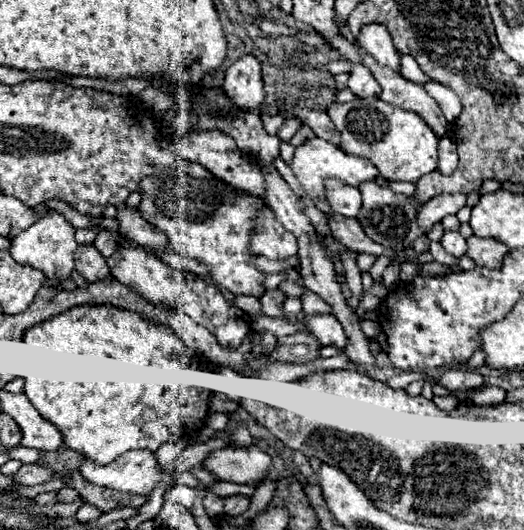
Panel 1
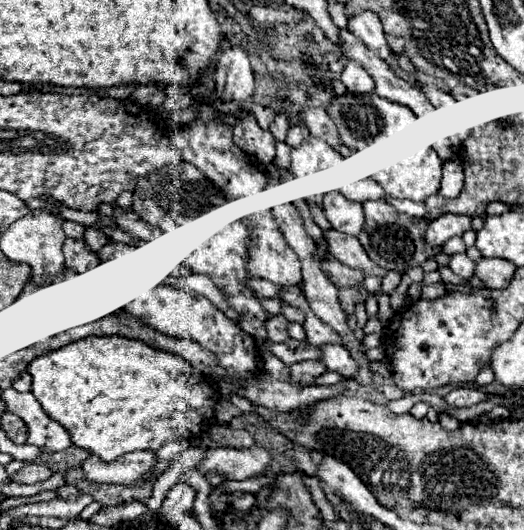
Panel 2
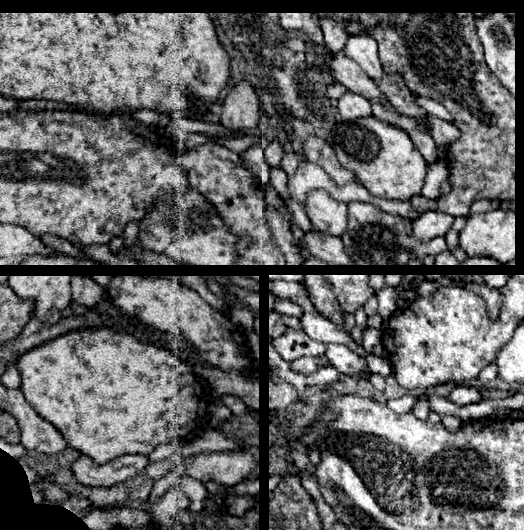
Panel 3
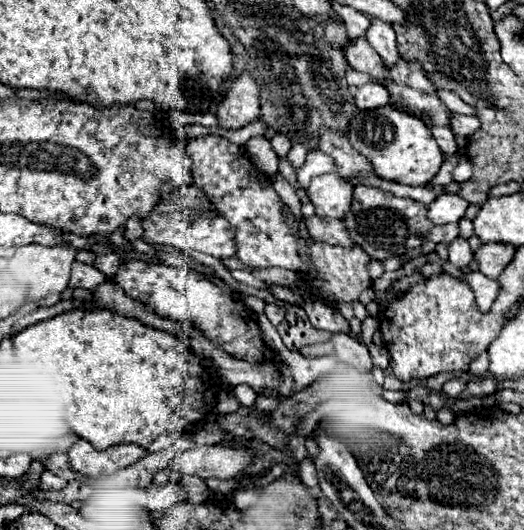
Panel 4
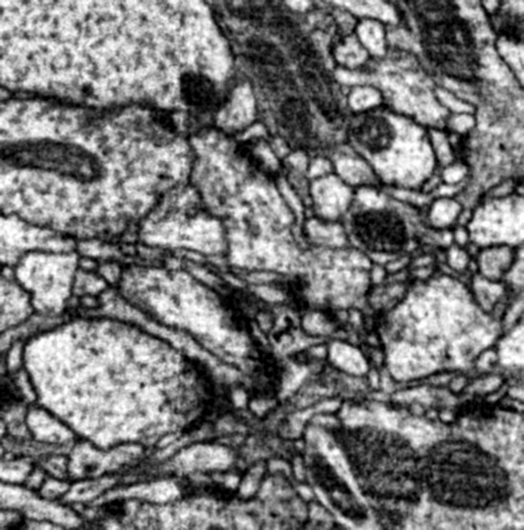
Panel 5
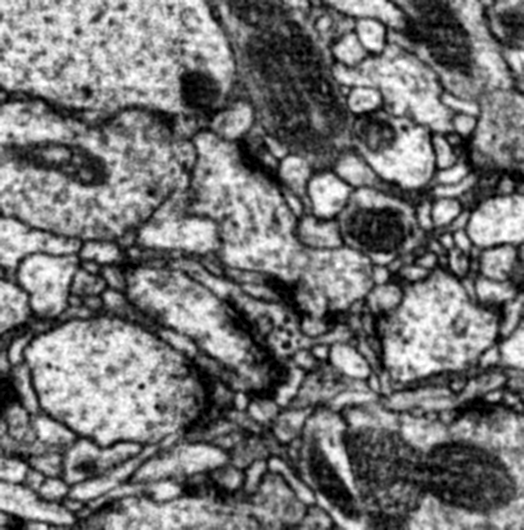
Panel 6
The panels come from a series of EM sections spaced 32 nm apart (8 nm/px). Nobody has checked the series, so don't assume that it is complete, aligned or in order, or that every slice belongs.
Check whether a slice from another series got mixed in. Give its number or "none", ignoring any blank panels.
none

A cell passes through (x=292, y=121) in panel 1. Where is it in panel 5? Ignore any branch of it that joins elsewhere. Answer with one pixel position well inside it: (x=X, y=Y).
(x=279, y=145)

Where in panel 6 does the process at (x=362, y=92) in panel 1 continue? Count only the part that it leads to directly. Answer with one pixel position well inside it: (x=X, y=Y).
(x=362, y=100)

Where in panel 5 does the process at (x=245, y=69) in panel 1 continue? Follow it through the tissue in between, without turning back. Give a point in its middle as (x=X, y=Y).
(x=239, y=112)

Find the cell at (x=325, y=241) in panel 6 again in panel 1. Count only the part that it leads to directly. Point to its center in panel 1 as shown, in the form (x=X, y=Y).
(x=349, y=231)

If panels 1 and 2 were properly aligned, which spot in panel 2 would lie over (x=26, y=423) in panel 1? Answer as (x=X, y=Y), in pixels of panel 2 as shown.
(x=32, y=422)

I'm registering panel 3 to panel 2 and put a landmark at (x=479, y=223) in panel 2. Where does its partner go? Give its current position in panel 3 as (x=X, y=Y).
(x=462, y=220)

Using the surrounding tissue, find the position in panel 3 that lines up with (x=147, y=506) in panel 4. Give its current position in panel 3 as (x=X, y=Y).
(x=149, y=513)

